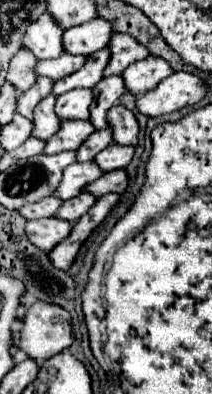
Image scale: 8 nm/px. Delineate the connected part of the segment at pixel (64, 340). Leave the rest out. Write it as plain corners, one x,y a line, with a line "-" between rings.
35,302
25,318
21,328
19,348
27,352
29,358
43,362
75,342
71,314
49,302

